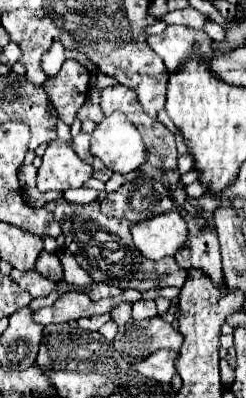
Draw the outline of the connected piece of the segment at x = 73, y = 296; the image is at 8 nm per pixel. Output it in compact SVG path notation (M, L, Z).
M69 291L61 295L51 307L39 309L33 313L33 321L47 325L47 323L63 323L79 317L93 317L99 313L109 313L117 305L117 301L99 301L91 303L87 293L81 291Z

